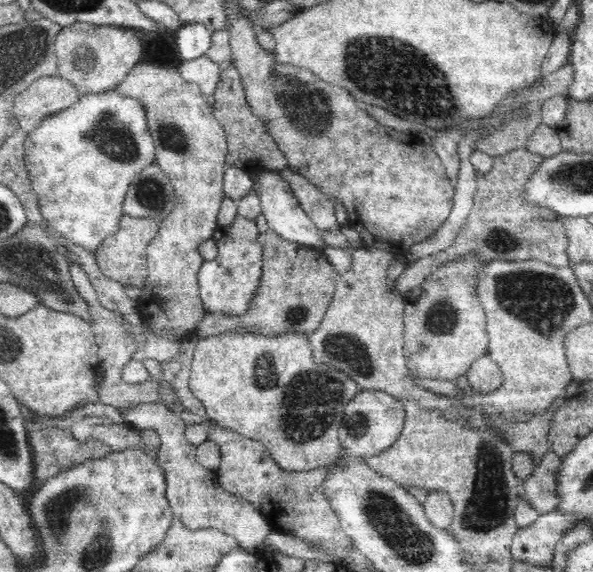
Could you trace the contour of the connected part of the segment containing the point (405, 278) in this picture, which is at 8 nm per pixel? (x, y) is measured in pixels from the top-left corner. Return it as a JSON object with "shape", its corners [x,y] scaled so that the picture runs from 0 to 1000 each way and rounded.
{"shape":[[[880,257],[847,273],[835,273],[826,301],[801,301],[804,323],[798,343],[798,362],[769,411],[764,428],[750,439],[690,460],[686,472],[666,491],[675,514],[681,517],[705,503],[720,483],[739,474],[750,458],[772,455],[799,437],[816,458],[897,453],[912,455],[939,469],[960,467],[953,378],[924,362],[897,358],[880,341],[894,308],[904,301],[904,294],[917,283],[917,278],[914,271],[901,269]]]}

